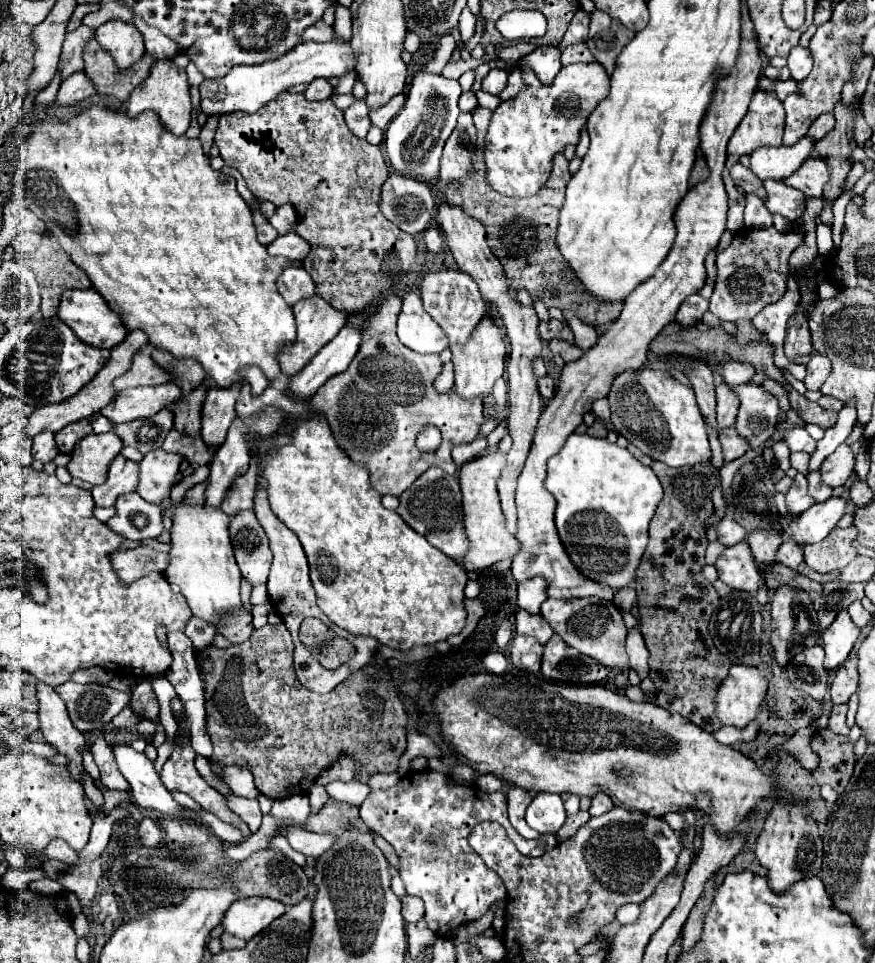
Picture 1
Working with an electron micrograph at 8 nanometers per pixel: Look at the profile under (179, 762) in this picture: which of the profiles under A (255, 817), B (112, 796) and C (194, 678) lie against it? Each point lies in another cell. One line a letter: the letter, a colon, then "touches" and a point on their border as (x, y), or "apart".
A: touches (237, 815)
B: apart
C: touches (189, 737)

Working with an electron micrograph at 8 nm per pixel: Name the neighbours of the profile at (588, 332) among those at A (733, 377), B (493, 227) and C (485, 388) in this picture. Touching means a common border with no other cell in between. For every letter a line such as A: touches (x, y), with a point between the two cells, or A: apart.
A: apart
B: touches (579, 318)
C: apart

